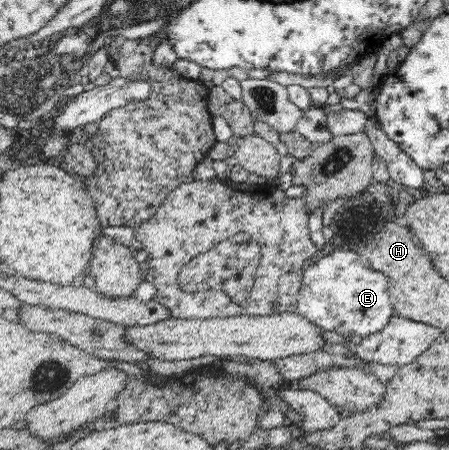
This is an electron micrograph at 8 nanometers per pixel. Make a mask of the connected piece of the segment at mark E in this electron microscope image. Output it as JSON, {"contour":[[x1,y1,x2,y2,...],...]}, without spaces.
{"contour":[[336,250,310,265,303,273,297,312,324,330,343,336,365,337,384,328,394,314,388,278,384,273,366,268,356,252]]}

